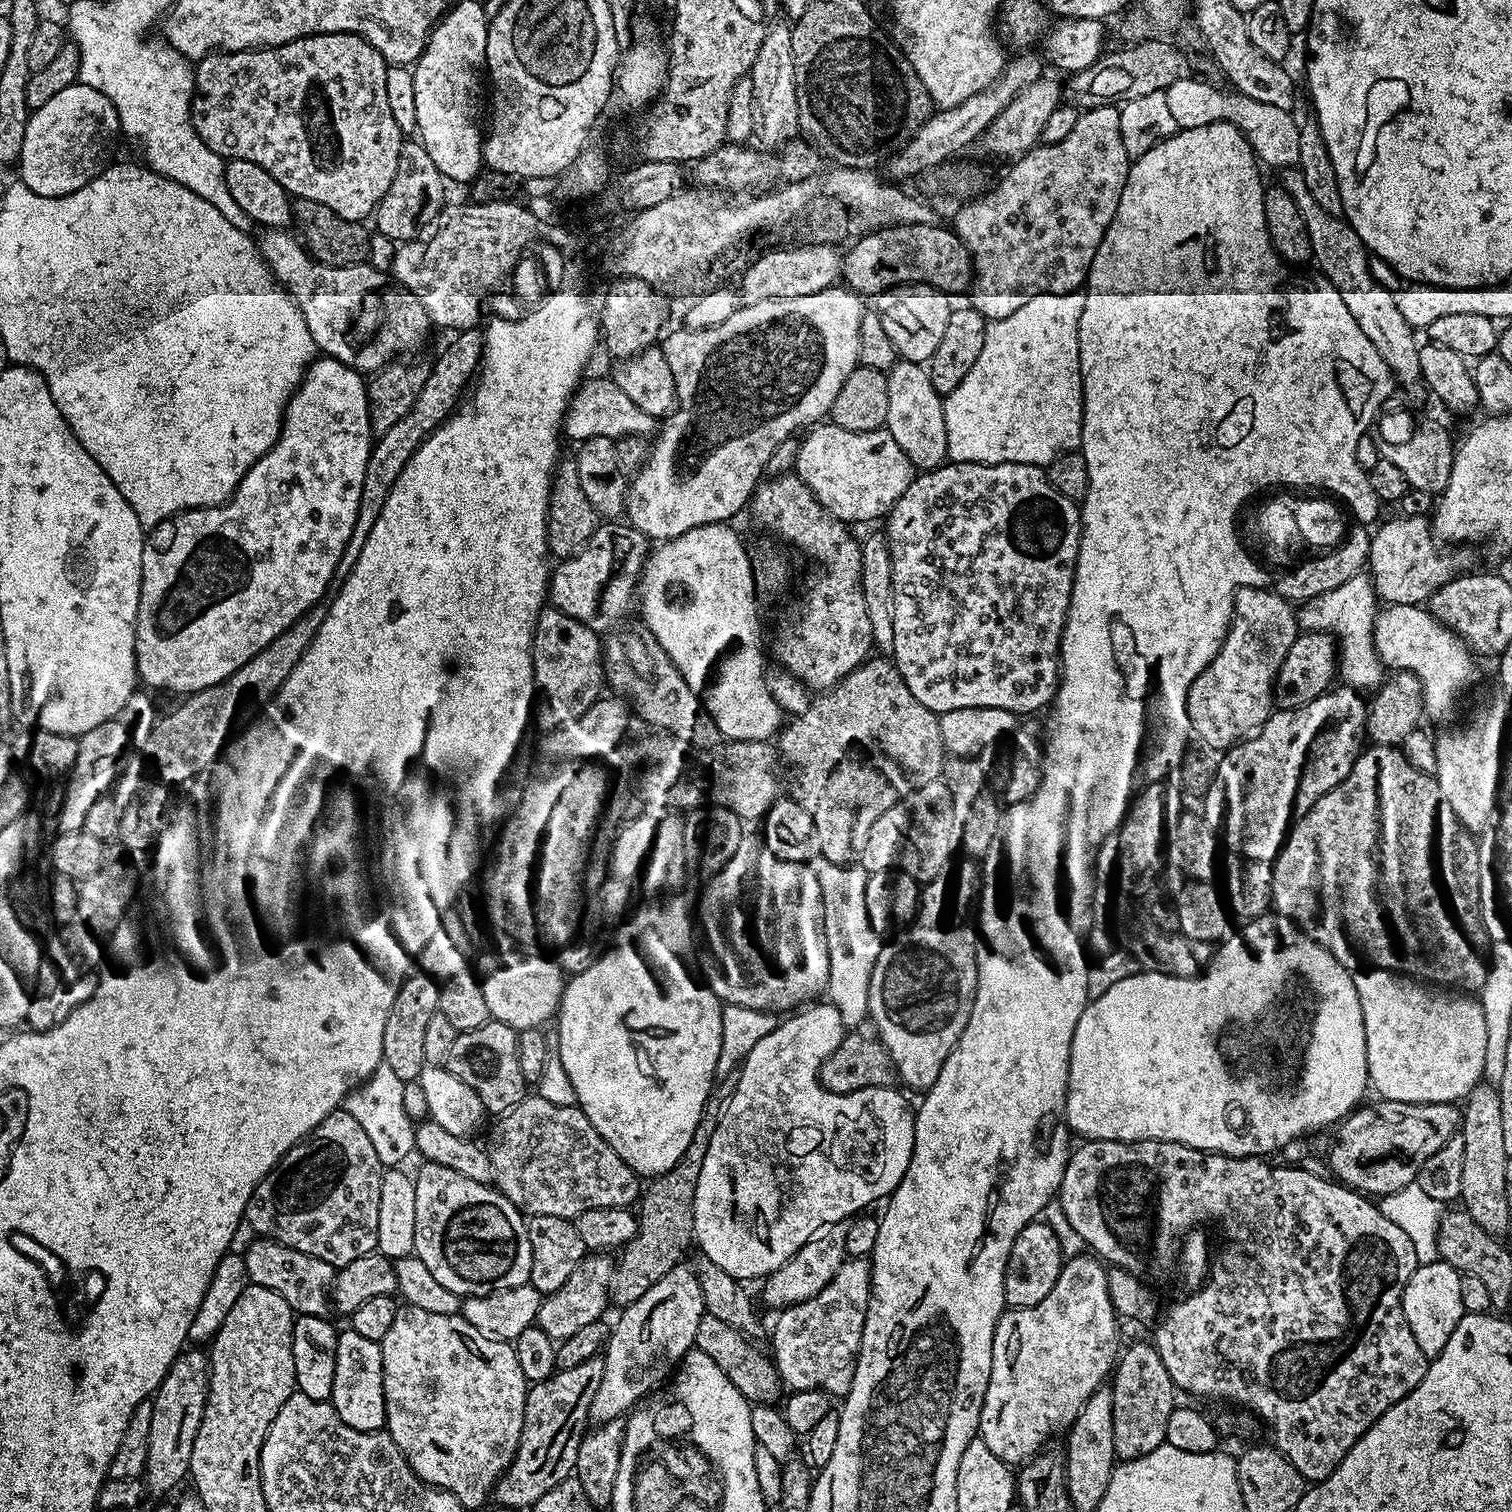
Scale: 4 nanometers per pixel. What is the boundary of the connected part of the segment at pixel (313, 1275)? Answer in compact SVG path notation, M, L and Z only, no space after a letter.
M257 1238L243 1254L243 1258L249 1281L282 1294L293 1313L301 1316L329 1315L332 1283L335 1282L337 1273L330 1262L322 1262L322 1258L302 1254L302 1250L294 1250L290 1246L282 1246L277 1240L263 1238Z

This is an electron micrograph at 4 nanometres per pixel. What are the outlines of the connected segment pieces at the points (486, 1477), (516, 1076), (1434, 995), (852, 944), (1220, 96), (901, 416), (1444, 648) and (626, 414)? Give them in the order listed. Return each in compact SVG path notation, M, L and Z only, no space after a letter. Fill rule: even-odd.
M404 1304L397 1307L396 1317L390 1330L386 1330L386 1338L378 1341L380 1350L380 1365L384 1371L382 1377L382 1395L384 1397L384 1418L386 1431L392 1440L400 1447L400 1452L408 1460L409 1466L416 1471L416 1475L425 1484L433 1488L443 1488L445 1492L453 1492L460 1499L460 1505L465 1510L480 1508L493 1495L497 1480L503 1476L505 1470L512 1465L512 1460L518 1450L518 1442L522 1438L522 1422L524 1421L524 1407L530 1382L522 1374L522 1366L518 1366L518 1354L515 1347L507 1340L495 1340L470 1326L463 1315L430 1314L430 1310L418 1310L418 1306Z
M489 1019L488 1023L469 1032L459 1033L454 1038L447 1070L478 1094L488 1114L508 1113L526 1097L526 1081L522 1074L522 1065L518 1062L517 1035L517 1029Z
M1369 968L1360 970L1352 977L1354 986L1358 990L1358 1000L1362 1002L1362 1014L1366 1026L1366 1052L1368 1058L1368 1078L1373 1089L1380 1091L1379 1095L1386 1100L1398 1102L1414 1102L1415 1104L1433 1104L1434 1102L1463 1101L1474 1090L1476 1084L1481 1083L1486 1062L1486 1014L1482 1014L1479 999L1468 994L1453 994L1448 990L1441 990L1436 986L1429 986L1411 976L1399 972L1392 972L1389 968Z
M823 858L811 861L810 866L822 890L824 933L830 954L827 991L844 992L844 1026L850 1029L868 1019L870 974L874 974L874 962L878 962L882 947L882 937L870 926L870 914L866 914L866 882L870 874L859 863L835 864Z
M1187 76L1172 83L1164 92L1166 106L1173 115L1177 129L1194 129L1197 126L1225 121L1243 133L1257 161L1265 167L1267 165L1278 166L1277 168L1281 169L1295 167L1299 157L1299 135L1301 133L1299 121L1294 120L1295 115L1279 109L1278 106L1247 98L1241 92L1226 90L1220 90L1194 76Z
M900 358L888 369L886 375L888 377L886 386L888 432L894 438L894 442L898 442L898 446L902 446L913 469L939 468L948 460L944 401L941 393L936 392L930 382L927 367L912 364L910 361Z
M1390 604L1381 609L1375 624L1375 642L1380 660L1392 670L1416 672L1425 690L1427 719L1448 720L1456 712L1456 699L1476 680L1476 660L1471 648L1432 617L1419 604Z
M612 378L608 380L585 379L572 396L562 425L565 437L576 440L575 442L583 442L599 436L605 436L614 441L619 440L621 436L648 438L653 435L651 432L655 428L657 431L657 417L646 414L642 406L634 406L634 402L630 402L630 398L622 394L622 390Z

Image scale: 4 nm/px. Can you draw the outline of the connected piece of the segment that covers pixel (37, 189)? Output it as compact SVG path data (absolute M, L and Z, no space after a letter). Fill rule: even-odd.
M79 82L71 84L61 93L54 94L45 105L31 111L22 142L22 154L18 161L19 179L39 197L62 197L73 193L107 167L113 139L120 133L117 108L110 102L110 98L92 86Z

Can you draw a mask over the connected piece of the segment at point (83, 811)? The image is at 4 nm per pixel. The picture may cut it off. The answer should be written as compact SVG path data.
M120 718L102 722L102 726L94 726L94 730L86 730L79 736L78 758L74 758L74 766L68 772L63 785L64 800L56 817L59 833L83 831L90 806L103 796L109 795L118 777L127 769L128 748L132 747L132 735Z

